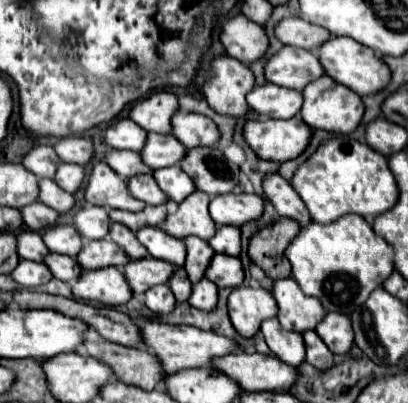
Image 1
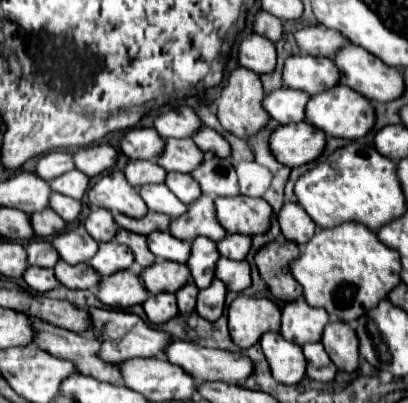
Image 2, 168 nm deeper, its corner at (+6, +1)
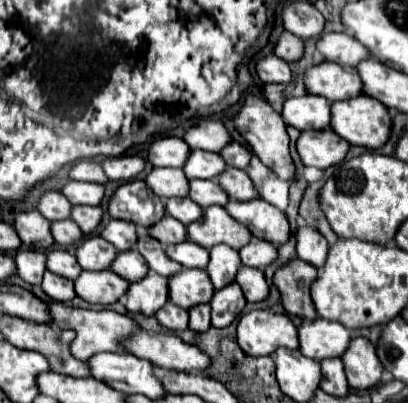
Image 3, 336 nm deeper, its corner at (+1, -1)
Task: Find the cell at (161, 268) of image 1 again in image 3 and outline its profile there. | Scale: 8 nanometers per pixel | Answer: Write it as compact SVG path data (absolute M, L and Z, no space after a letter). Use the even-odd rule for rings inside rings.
M183 269L169 279L169 299L183 309L209 303L213 293L215 287L203 269Z

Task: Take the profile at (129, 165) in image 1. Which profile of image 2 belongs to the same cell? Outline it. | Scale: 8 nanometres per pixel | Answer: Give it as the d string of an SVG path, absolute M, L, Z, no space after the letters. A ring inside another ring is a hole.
M130 159L124 167L124 177L132 187L138 187L148 183L164 183L166 171L148 159Z

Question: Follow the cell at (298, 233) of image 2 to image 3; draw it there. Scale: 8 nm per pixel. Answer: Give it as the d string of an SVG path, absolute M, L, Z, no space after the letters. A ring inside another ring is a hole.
M305 225L297 229L297 255L299 255L299 259L303 259L305 263L319 269L327 261L327 253L329 253L329 243L317 229L305 227Z

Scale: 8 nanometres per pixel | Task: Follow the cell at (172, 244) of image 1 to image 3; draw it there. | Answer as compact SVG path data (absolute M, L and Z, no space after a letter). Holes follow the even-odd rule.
M191 241L167 247L167 255L173 261L177 261L183 267L189 267L189 269L205 269L207 263L209 263L209 251L205 247L191 243Z

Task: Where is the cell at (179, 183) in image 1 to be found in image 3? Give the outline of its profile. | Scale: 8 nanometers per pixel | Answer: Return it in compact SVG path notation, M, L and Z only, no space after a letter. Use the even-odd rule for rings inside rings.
M193 179L191 181L191 191L189 197L199 203L201 207L211 207L211 205L221 205L225 207L225 203L229 201L229 195L219 187L219 183L215 179Z

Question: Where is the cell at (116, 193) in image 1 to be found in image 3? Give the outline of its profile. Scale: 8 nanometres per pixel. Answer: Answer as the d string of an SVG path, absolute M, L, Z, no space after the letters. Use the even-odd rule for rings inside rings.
M135 179L123 183L109 201L109 213L113 219L131 221L139 227L153 227L165 215L165 205L159 195L155 195L145 181Z

